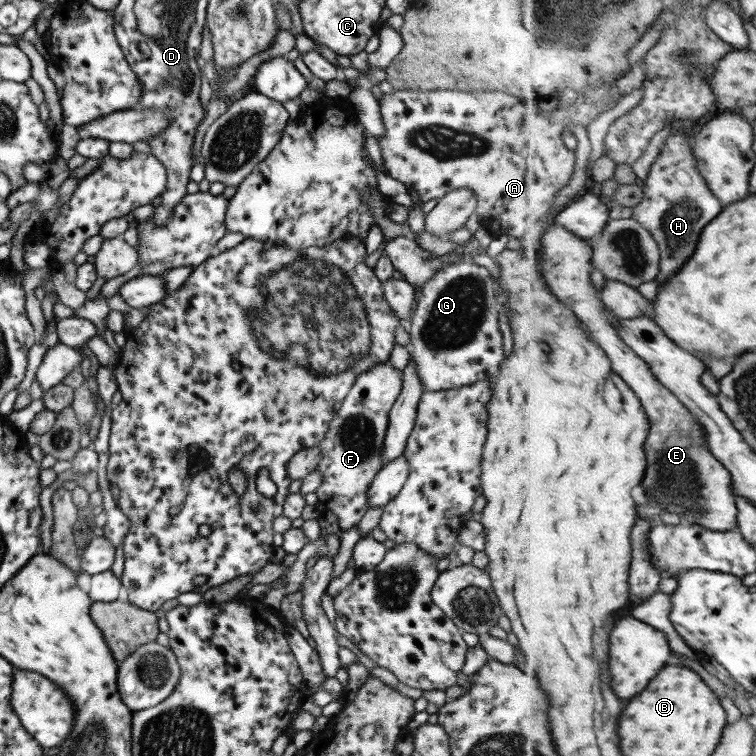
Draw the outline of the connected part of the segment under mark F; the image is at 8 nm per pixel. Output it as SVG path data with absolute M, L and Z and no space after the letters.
M388 361L377 363L359 374L345 394L345 398L341 400L336 416L329 422L329 426L327 426L329 430L325 432L323 440L317 444L321 449L321 460L319 460L315 471L319 471L319 475L321 475L321 484L315 490L317 496L315 508L318 517L323 516L326 510L335 514L339 530L353 530L368 509L365 493L367 493L367 487L377 471L383 467L381 447L383 447L383 437L388 424L389 410L401 390L401 374L401 369L396 368Z

